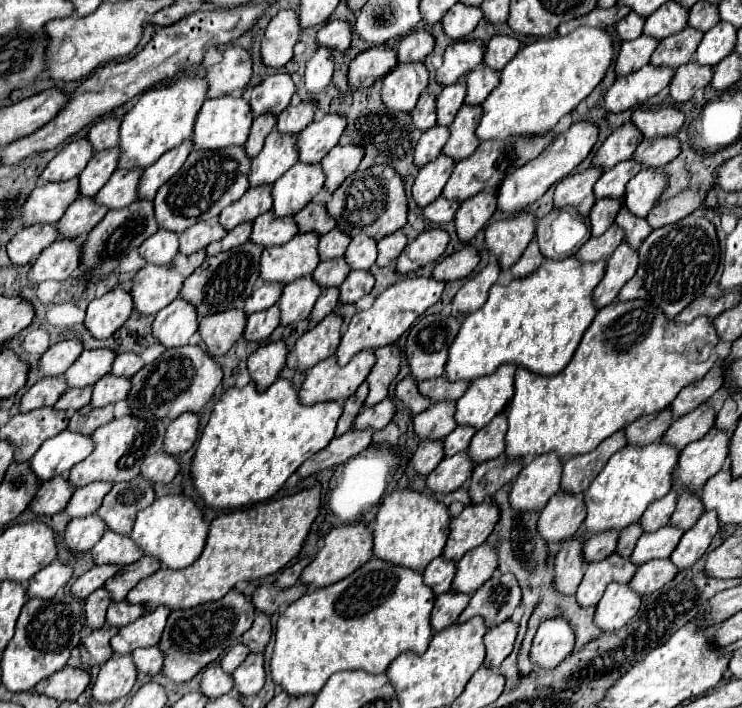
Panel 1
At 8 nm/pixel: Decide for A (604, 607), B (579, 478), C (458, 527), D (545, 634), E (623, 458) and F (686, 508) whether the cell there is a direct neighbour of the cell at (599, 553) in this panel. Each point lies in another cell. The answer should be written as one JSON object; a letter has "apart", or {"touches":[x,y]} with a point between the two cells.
{"A":"apart","B":"apart","C":"apart","D":"apart","E":{"touches":[604,530]},"F":"apart"}

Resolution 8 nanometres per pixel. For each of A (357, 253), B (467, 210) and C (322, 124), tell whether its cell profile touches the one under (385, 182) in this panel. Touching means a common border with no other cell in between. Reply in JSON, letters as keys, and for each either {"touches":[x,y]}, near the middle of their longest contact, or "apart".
{"A":{"touches":[366,234]},"B":"apart","C":"apart"}

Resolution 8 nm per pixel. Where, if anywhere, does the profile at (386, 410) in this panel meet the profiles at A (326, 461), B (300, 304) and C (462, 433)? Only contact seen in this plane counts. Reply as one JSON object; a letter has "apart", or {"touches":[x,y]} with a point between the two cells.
{"A":{"touches":[365,428]},"B":"apart","C":"apart"}

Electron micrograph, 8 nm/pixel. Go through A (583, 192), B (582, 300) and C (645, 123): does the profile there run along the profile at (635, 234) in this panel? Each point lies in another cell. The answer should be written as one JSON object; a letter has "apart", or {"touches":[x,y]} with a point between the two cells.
{"A":"apart","B":"apart","C":"apart"}

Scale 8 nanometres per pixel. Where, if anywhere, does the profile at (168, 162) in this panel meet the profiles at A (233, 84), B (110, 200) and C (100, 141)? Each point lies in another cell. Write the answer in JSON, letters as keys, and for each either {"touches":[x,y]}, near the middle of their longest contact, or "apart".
{"A":"apart","B":{"touches":[138,184]},"C":"apart"}

